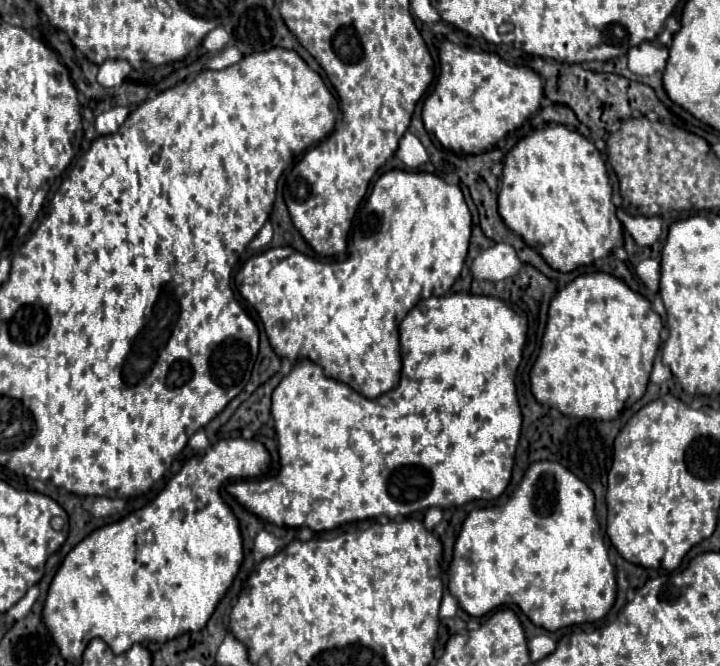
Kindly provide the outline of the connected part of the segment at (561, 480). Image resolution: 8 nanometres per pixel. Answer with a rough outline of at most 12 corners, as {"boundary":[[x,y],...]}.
{"boundary":[[533,463],[467,515],[449,591],[547,631],[603,619],[617,579],[591,489]]}

